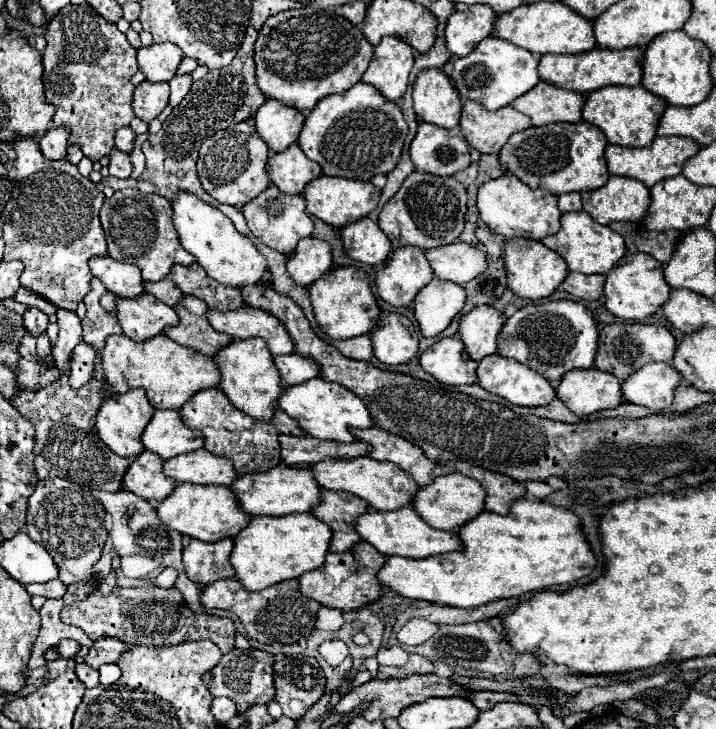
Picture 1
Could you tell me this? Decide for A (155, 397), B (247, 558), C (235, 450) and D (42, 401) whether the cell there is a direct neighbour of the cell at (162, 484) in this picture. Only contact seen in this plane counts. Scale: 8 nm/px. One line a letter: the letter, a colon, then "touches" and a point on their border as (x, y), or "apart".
A: apart
B: apart
C: apart
D: touches (125, 471)

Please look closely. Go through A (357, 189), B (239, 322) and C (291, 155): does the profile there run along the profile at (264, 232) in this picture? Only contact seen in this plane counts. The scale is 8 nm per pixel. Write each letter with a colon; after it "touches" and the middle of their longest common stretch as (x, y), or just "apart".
A: touches (305, 204)
B: apart
C: touches (282, 191)

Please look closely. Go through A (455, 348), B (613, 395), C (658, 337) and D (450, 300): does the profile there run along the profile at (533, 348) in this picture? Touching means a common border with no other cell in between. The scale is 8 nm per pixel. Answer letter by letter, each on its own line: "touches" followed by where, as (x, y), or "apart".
A: apart
B: touches (572, 369)
C: touches (596, 348)
D: apart

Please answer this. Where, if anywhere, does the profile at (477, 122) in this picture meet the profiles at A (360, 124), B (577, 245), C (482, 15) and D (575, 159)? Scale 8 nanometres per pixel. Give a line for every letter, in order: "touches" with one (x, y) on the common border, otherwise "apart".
A: apart
B: apart
C: apart
D: touches (511, 135)

